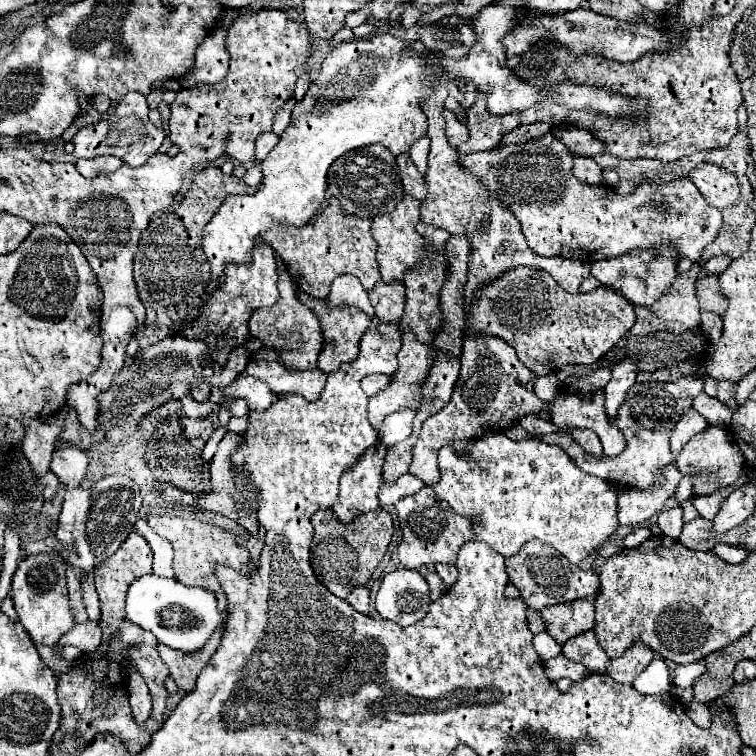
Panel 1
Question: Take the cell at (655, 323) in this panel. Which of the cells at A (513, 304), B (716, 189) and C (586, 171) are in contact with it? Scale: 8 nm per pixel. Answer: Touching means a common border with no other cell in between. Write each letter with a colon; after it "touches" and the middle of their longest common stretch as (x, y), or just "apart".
A: touches (634, 322)
B: apart
C: apart

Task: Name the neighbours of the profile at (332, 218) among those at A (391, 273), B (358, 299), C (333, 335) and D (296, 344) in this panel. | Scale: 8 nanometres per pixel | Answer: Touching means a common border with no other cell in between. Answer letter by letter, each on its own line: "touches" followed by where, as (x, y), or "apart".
A: touches (377, 250)
B: touches (349, 274)
C: touches (310, 294)
D: touches (293, 280)

